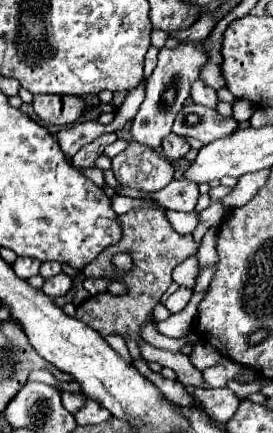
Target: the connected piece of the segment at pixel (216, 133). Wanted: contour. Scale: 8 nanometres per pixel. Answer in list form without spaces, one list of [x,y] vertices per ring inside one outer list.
[[[186,104],[176,116],[172,132],[178,136],[192,136],[202,144],[210,144],[218,138],[234,134],[238,122],[234,118],[224,118],[216,110],[202,104]]]

